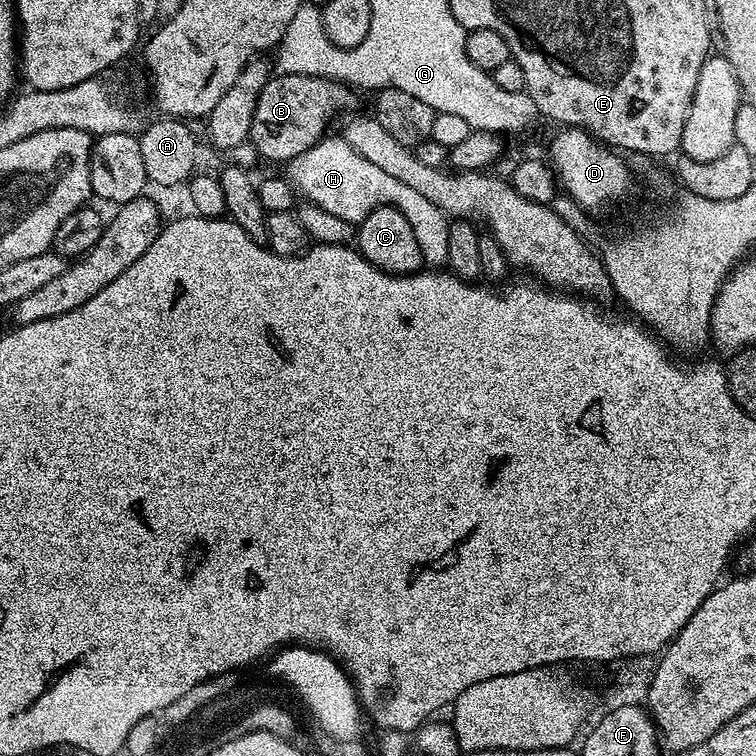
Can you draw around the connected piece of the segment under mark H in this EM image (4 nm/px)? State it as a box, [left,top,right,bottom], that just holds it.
[286,138,449,265]

